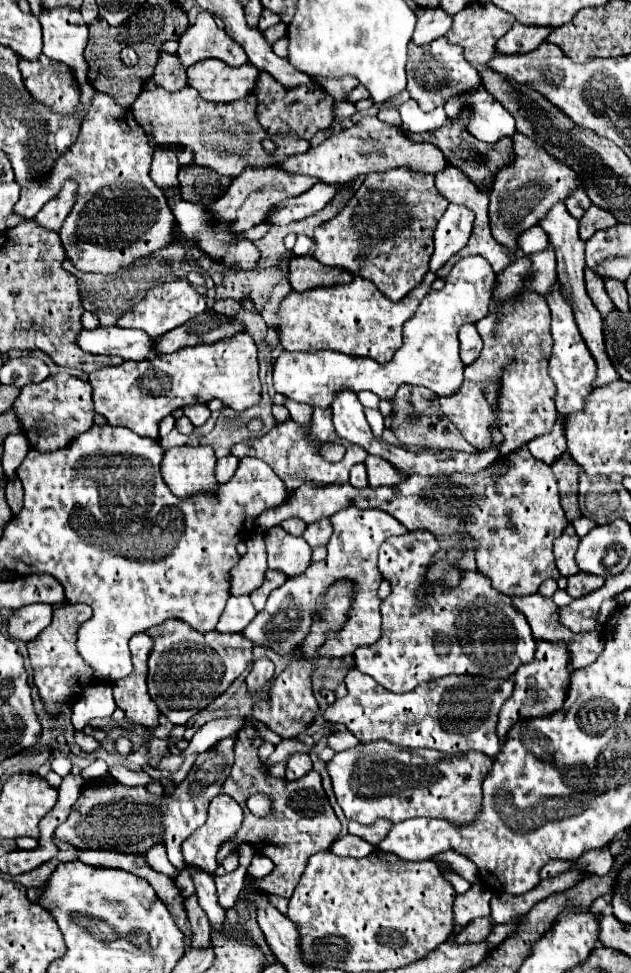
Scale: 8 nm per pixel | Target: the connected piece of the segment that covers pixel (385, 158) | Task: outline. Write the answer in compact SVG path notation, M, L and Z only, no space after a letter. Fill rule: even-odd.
M363 116L355 126L343 130L327 138L321 146L309 148L305 154L289 156L279 168L291 174L305 174L313 176L327 184L345 186L355 180L363 180L367 174L373 172L387 172L393 168L409 168L409 172L417 174L437 174L447 166L447 160L439 148L433 144L413 144L405 138L401 130L391 124L381 122L375 116Z

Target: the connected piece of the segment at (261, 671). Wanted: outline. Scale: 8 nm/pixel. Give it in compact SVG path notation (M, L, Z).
M269 658L253 660L251 672L245 678L249 684L249 692L259 692L263 686L267 686L269 680L273 678L273 672L275 672L275 664Z

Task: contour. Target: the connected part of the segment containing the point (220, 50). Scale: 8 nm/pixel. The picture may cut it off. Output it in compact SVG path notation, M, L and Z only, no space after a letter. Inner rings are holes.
M201 12L197 16L197 24L181 36L177 56L183 68L189 68L205 58L219 58L229 66L241 66L247 62L247 54L241 44L229 38L227 32L215 24L209 12Z

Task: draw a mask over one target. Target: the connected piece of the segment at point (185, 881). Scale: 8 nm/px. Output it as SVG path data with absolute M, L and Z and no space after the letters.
M187 868L185 872L181 872L179 874L179 878L175 880L175 884L177 884L177 888L179 888L179 892L181 892L181 896L183 898L187 898L187 896L191 896L191 894L195 894L195 888L193 888L193 872L199 872L201 868Z

